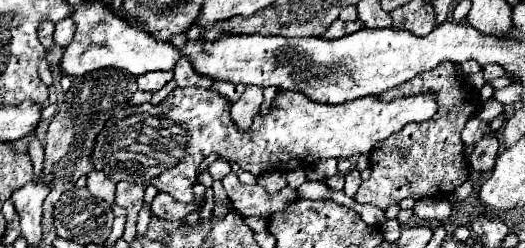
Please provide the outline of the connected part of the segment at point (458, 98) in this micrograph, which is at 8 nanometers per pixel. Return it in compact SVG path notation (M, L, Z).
M441 63L437 69L419 73L411 81L401 83L399 87L393 87L379 95L383 101L391 101L393 97L403 97L419 91L435 91L437 93L437 105L439 111L433 119L425 123L409 123L399 133L387 137L383 143L377 143L371 149L369 163L371 163L371 177L361 183L355 199L357 203L371 203L379 209L387 209L389 205L397 205L401 199L445 199L449 197L467 177L469 167L463 155L463 141L461 131L471 115L477 113L481 107L481 99L478 91L471 85L463 83L463 89L459 81L455 79L455 69L451 63Z

